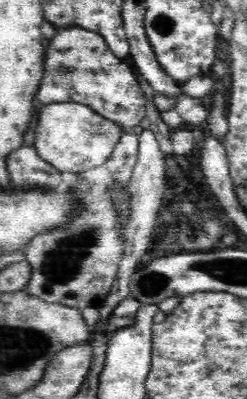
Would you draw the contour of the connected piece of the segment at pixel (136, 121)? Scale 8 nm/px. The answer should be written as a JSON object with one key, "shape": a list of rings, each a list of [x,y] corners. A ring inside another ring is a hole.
{"shape":[[[78,26],[57,28],[54,37],[46,42],[45,55],[44,77],[42,85],[38,88],[38,103],[79,103],[90,106],[98,115],[115,121],[115,125],[120,125],[125,130],[134,129],[134,125],[140,126],[140,122],[146,117],[144,92],[131,68],[126,65],[123,58],[114,55],[98,32]]]}

